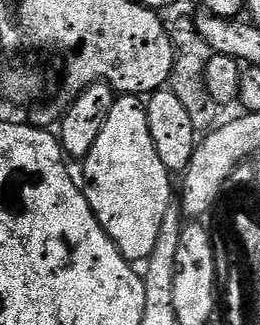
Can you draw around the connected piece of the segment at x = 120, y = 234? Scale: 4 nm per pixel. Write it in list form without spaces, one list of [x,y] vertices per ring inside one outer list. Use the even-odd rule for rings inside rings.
[[[121,95],[114,100],[111,115],[107,115],[107,123],[103,123],[103,131],[99,131],[99,139],[95,139],[91,151],[83,159],[83,165],[83,192],[95,219],[130,263],[147,262],[159,238],[163,217],[169,205],[175,201],[175,189],[173,193],[173,185],[169,182],[171,172],[163,165],[155,149],[148,127],[146,102],[140,96]]]

